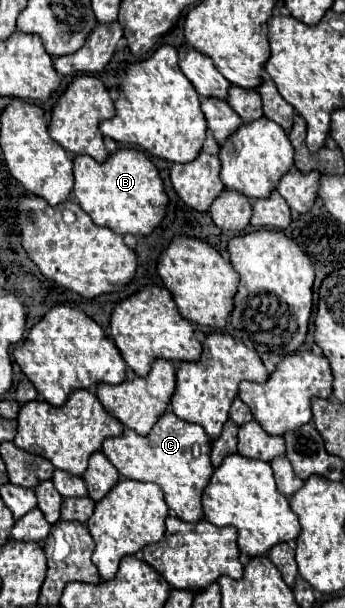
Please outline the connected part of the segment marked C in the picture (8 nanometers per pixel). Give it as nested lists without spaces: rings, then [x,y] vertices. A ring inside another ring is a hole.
[[[165,412],[157,420],[149,436],[141,436],[135,430],[125,428],[123,436],[107,438],[103,442],[101,452],[109,458],[109,462],[119,470],[123,478],[153,482],[161,486],[161,490],[165,492],[165,502],[177,514],[177,518],[185,522],[199,522],[203,518],[201,494],[213,474],[213,466],[209,460],[209,446],[211,438],[199,424],[185,422],[177,418],[173,412]],[[193,444],[197,444],[201,450],[197,458],[191,454]]]

